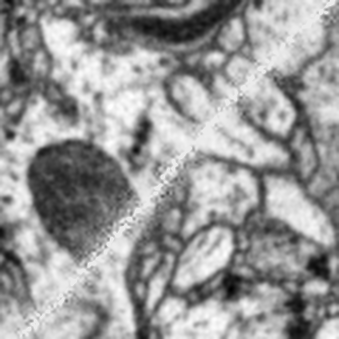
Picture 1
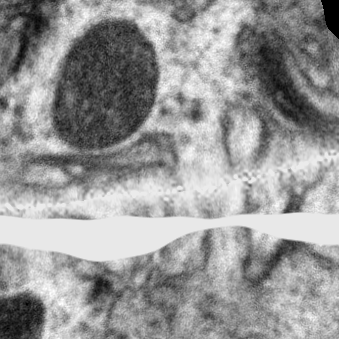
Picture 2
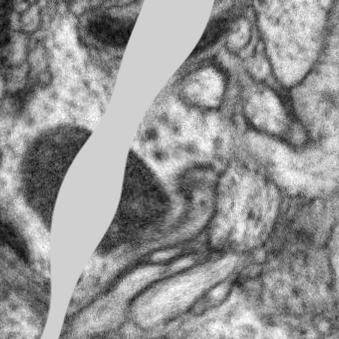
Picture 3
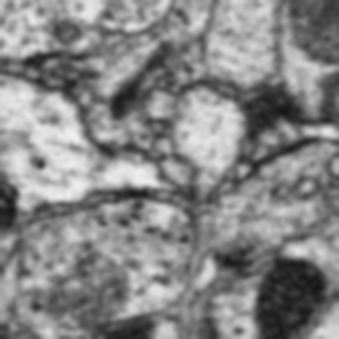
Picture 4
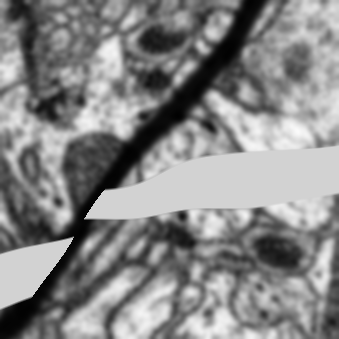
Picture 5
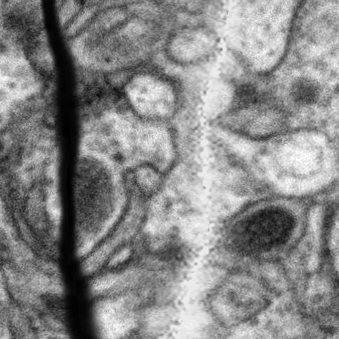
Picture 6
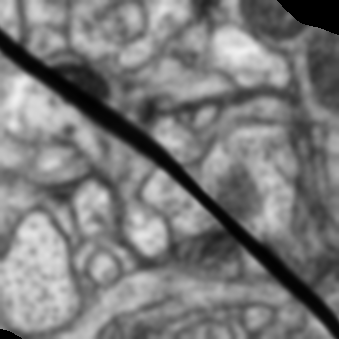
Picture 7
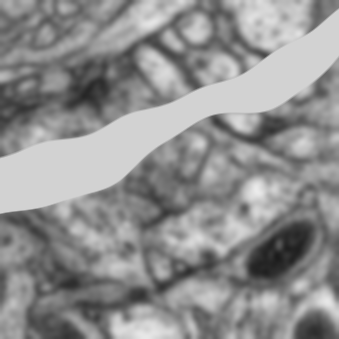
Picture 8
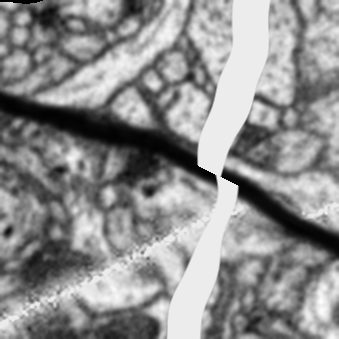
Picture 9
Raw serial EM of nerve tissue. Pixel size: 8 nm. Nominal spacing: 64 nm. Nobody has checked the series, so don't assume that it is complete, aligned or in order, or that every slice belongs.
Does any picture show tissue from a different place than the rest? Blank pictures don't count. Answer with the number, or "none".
4

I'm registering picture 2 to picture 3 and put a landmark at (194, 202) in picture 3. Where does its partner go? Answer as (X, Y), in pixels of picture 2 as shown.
(136, 146)

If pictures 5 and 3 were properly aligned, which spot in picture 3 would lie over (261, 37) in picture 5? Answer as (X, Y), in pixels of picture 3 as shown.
(305, 82)

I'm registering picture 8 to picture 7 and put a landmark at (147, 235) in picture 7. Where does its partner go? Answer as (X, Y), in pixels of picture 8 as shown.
(162, 71)

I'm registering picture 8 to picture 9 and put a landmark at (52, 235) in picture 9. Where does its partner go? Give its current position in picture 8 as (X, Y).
(81, 267)

